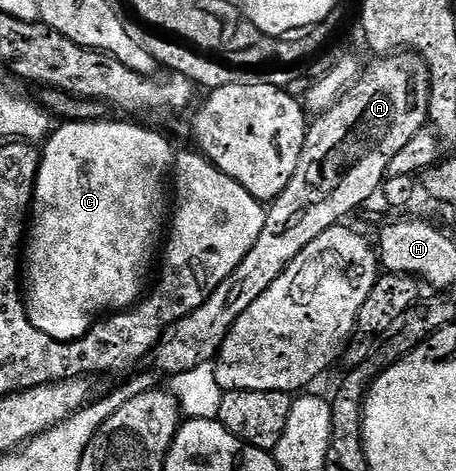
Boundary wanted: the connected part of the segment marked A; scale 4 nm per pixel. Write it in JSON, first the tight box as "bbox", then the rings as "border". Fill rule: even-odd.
{"bbox":[153,50,431,378],"border":[[[406,50],[394,53],[389,56],[379,56],[371,65],[362,69],[361,75],[339,101],[327,112],[316,115],[313,123],[308,127],[305,146],[301,150],[301,162],[297,162],[297,174],[289,182],[289,186],[277,199],[270,201],[267,208],[267,221],[261,229],[261,236],[241,258],[237,270],[209,294],[209,298],[193,314],[181,318],[169,330],[165,330],[163,337],[159,339],[159,345],[155,347],[153,353],[154,367],[163,373],[164,377],[172,378],[175,375],[184,374],[186,371],[194,370],[203,363],[212,363],[219,355],[219,347],[225,342],[229,330],[277,282],[277,278],[287,264],[313,242],[313,238],[321,238],[325,230],[336,227],[346,218],[350,212],[355,212],[382,184],[388,179],[387,171],[389,162],[397,155],[408,142],[422,128],[428,127],[429,121],[429,90],[431,89],[431,79],[427,63]]]}

